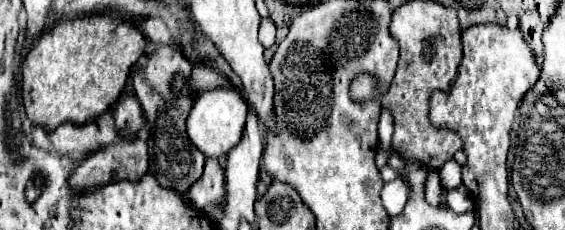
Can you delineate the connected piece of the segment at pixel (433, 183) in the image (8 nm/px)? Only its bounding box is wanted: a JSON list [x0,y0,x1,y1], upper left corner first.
[426,171,442,207]

